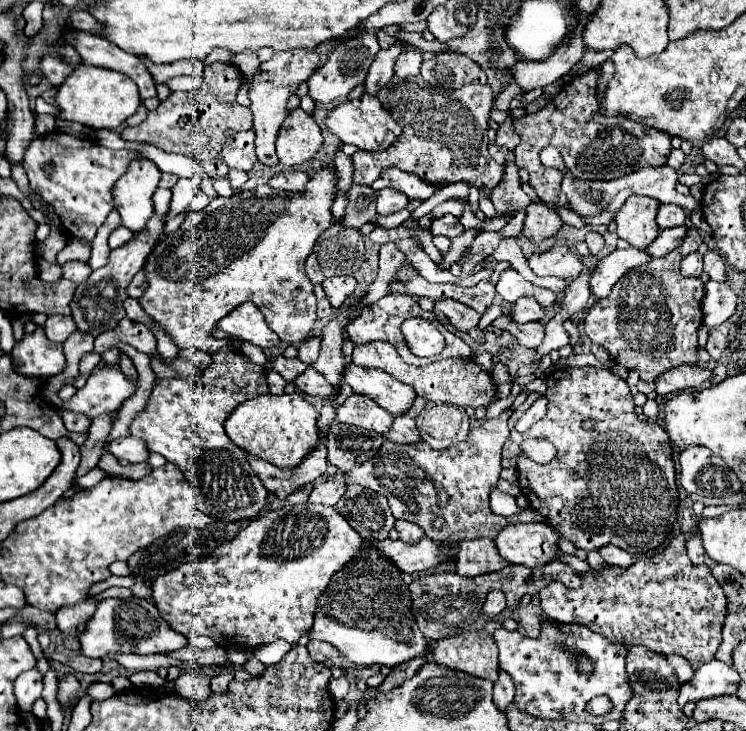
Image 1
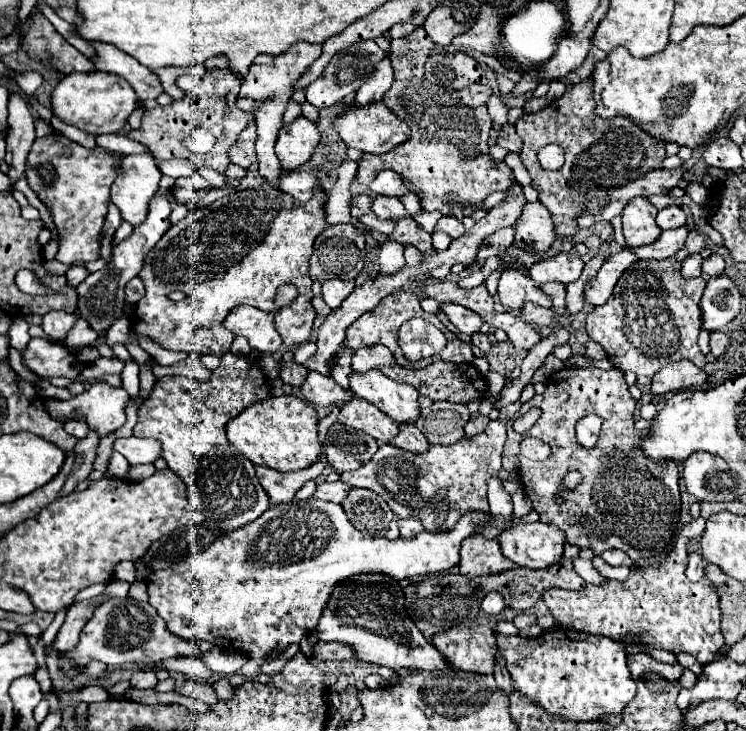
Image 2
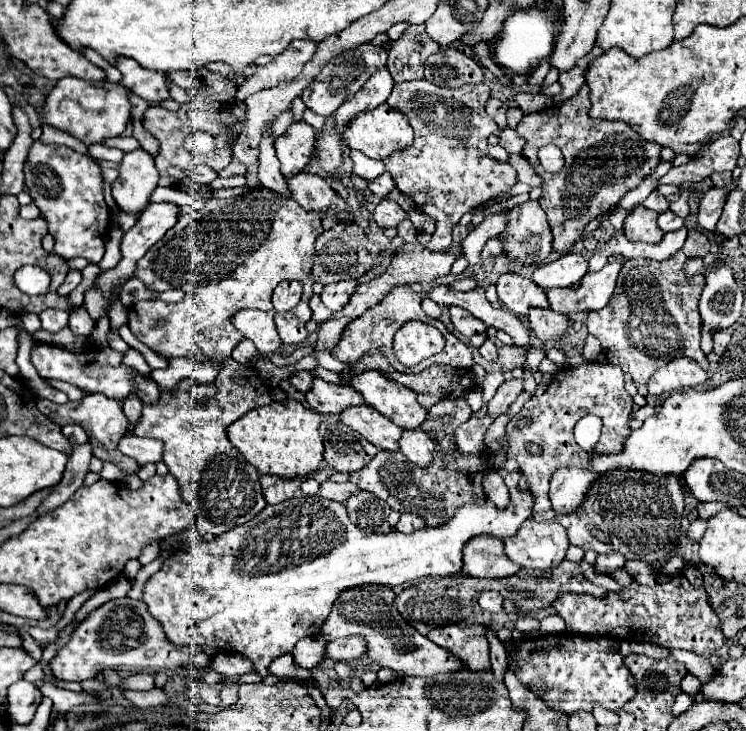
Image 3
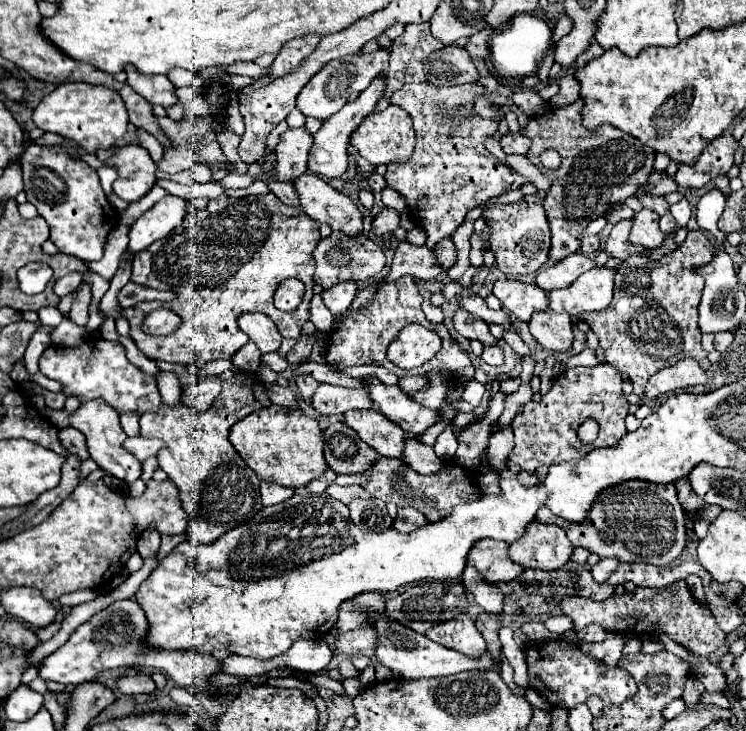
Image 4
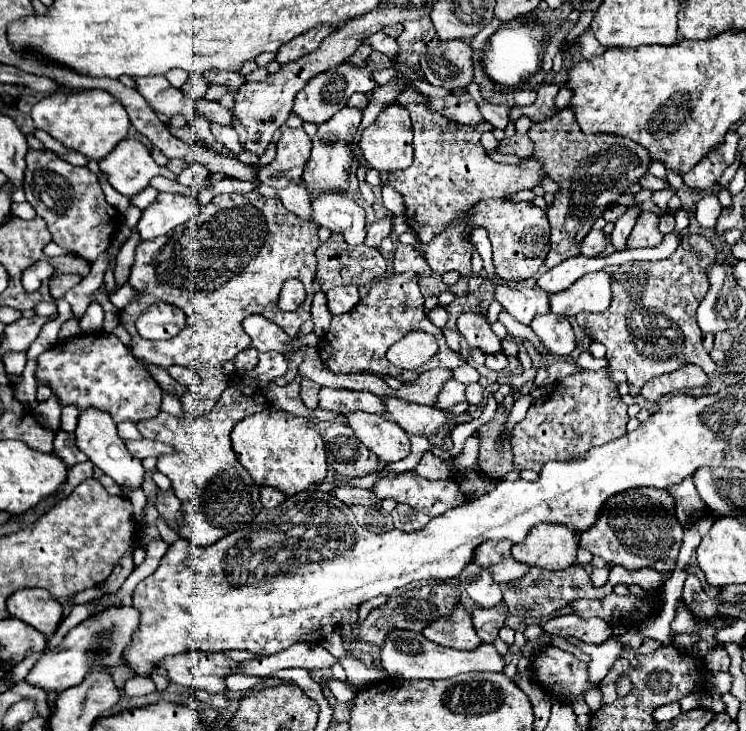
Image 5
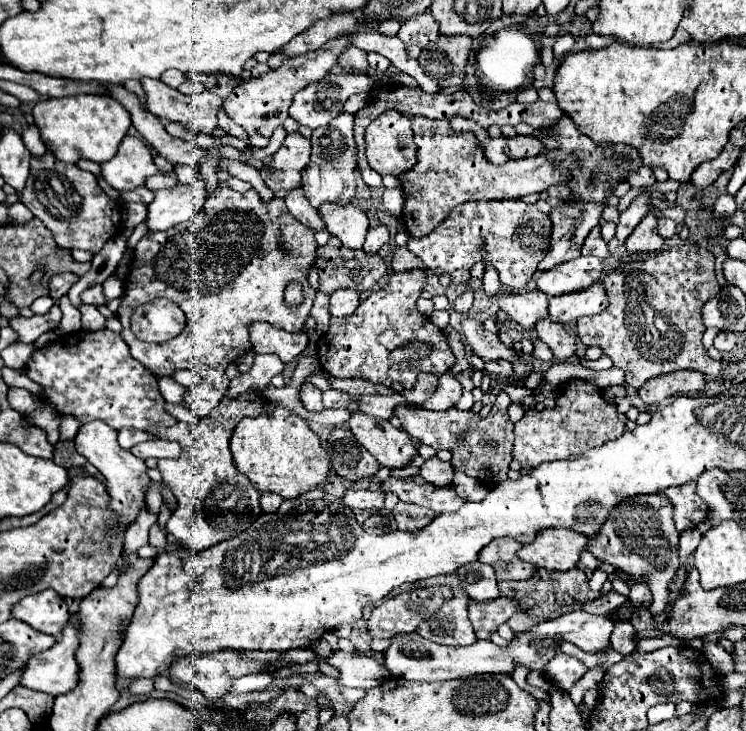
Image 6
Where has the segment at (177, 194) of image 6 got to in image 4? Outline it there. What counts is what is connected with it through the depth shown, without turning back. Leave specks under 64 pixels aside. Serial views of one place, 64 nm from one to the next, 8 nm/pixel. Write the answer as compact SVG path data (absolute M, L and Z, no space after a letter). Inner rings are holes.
M166 196L150 210L146 210L130 228L130 256L136 256L138 252L146 250L152 242L164 238L170 230L174 230L174 226L178 226L178 222L182 222L182 216L186 216L186 212L190 212L190 206L178 196Z

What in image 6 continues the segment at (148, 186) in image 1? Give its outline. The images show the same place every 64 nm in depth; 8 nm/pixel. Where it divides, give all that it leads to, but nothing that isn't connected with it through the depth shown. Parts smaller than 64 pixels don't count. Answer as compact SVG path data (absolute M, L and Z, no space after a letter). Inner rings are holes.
M126 136L120 142L116 156L100 164L104 180L118 192L130 192L138 186L144 186L146 178L160 174L158 166L152 160L150 148L134 136Z

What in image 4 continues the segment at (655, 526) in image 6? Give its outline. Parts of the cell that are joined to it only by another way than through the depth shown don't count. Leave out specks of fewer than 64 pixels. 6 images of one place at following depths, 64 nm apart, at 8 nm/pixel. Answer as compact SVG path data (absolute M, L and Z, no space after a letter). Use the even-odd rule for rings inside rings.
M626 480L602 490L592 504L588 518L580 524L562 520L542 506L536 514L540 522L558 524L566 530L574 546L588 548L600 558L612 556L620 562L648 562L656 566L672 564L686 546L684 508L674 484L652 484L646 480Z

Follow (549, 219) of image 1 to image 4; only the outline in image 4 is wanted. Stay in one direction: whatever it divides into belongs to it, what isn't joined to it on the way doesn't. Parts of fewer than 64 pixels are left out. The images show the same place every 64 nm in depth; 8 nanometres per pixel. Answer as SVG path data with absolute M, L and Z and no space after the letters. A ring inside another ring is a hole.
M514 202L514 204L494 204L484 210L486 222L492 226L490 246L496 254L496 266L506 274L534 274L538 272L550 252L550 228L540 204Z

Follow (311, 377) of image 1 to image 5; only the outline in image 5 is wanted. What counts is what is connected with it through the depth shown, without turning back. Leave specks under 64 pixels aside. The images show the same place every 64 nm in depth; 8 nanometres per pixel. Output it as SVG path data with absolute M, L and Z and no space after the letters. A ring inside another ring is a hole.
M322 387L319 391L318 408L328 410L328 412L338 412L338 414L348 414L348 412L374 412L374 414L384 414L382 398L370 392L352 392L347 389L335 389Z

